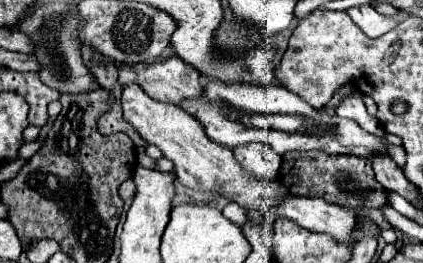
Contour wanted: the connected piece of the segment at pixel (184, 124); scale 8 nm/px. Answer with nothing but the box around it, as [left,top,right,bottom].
[121,83,287,209]

